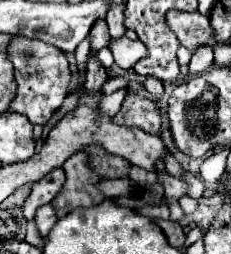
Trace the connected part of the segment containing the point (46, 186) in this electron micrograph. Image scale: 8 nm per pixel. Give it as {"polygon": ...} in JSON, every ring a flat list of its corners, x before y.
{"polygon":[[56,168,56,172,50,172,42,180,38,180,38,182,32,184,32,192,30,192,30,196,28,196,26,204,24,204,24,216,26,216,26,220,34,220,36,208,54,200,54,196,62,190,64,180,66,180,64,170]]}

